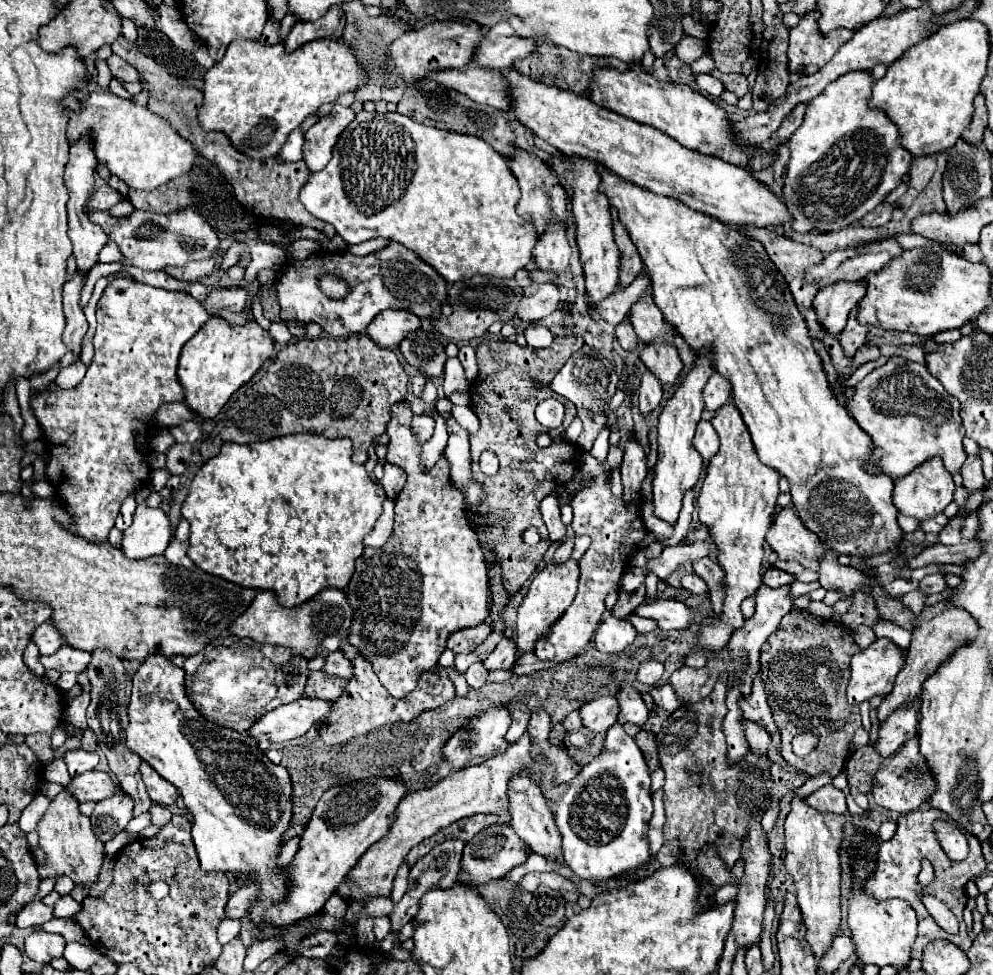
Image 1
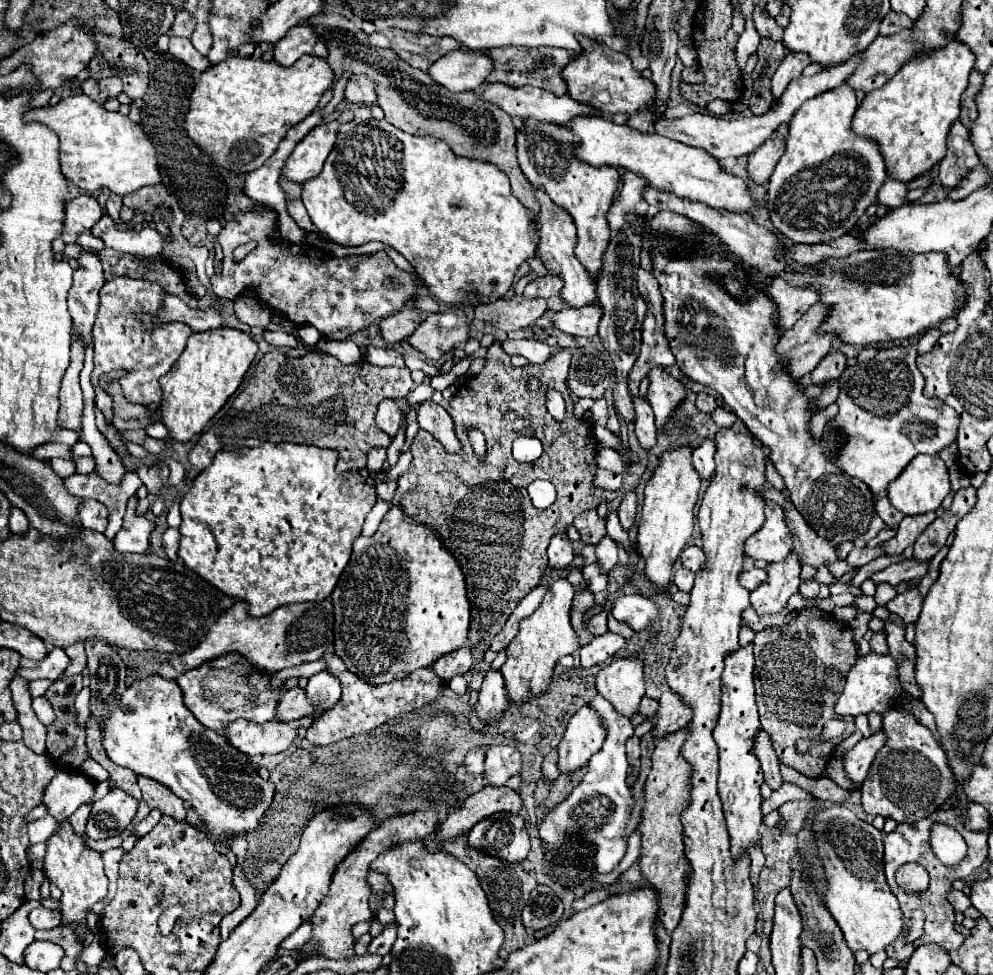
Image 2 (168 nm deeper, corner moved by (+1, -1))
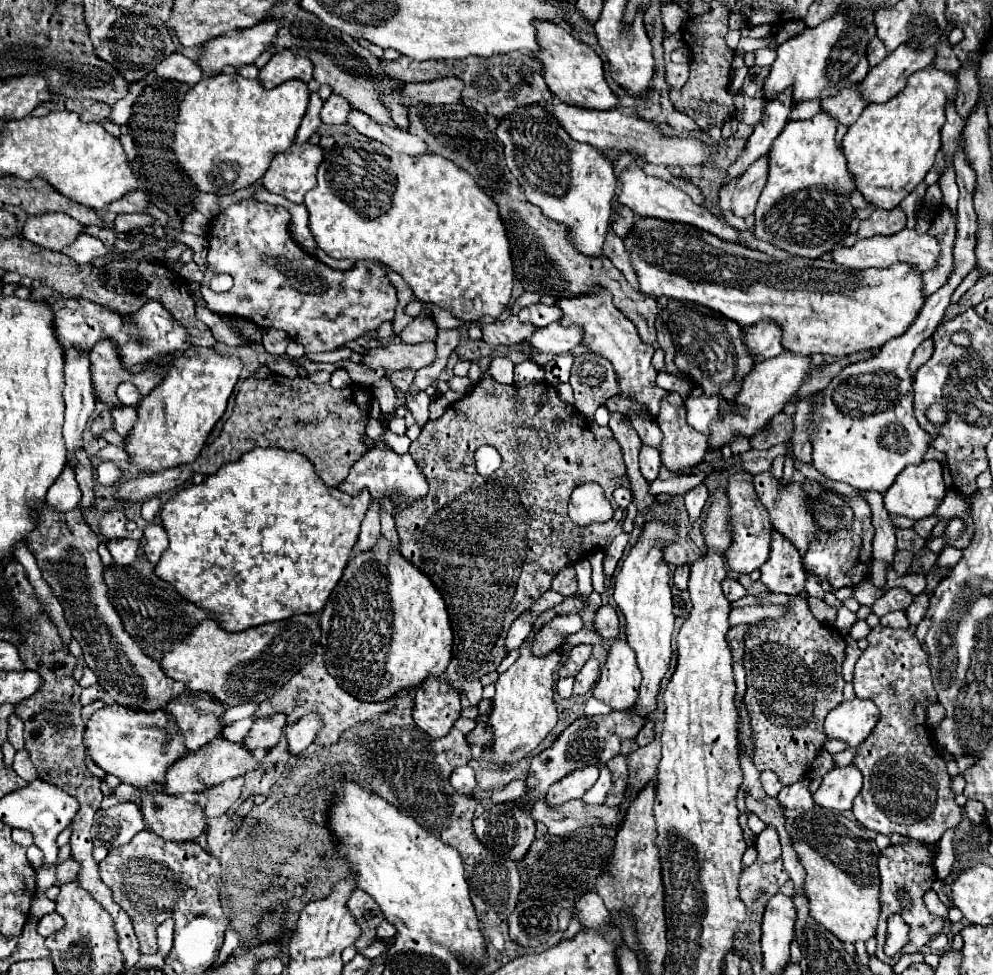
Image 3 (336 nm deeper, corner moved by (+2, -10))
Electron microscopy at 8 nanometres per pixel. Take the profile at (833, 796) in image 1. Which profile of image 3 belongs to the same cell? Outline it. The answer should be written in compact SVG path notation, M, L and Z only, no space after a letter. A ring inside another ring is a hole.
M766 826L758 834L756 848L758 848L758 860L762 860L762 862L772 862L782 854L782 846L780 846L778 832L774 826Z

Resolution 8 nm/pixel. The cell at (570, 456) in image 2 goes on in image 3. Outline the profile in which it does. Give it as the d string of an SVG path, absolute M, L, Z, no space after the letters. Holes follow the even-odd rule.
M482 356L478 360L482 370L478 386L474 386L462 400L448 406L440 418L430 420L410 444L408 452L426 476L428 494L396 512L400 552L430 576L448 604L450 622L454 626L454 658L444 676L452 684L480 680L484 674L496 670L506 656L504 638L510 624L550 590L550 578L554 578L562 566L588 556L596 546L604 546L624 516L624 510L612 498L612 492L618 488L614 478L626 474L618 442L598 440L590 432L584 416L562 402L556 389L546 382L528 386L498 384L488 374L490 362L492 356ZM556 416L562 418L558 430L552 428L552 418ZM484 444L494 446L502 456L500 470L486 478L478 474L474 464L474 452ZM586 482L596 482L604 488L606 498L612 502L614 516L598 528L582 530L568 518L568 500L572 490Z

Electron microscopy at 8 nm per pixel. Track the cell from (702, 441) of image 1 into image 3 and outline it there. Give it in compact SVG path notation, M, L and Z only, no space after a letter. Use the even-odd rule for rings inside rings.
M698 484L696 488L692 488L688 494L686 494L686 510L690 514L690 524L696 522L702 514L702 508L706 504L706 498L708 498L708 488L706 484Z

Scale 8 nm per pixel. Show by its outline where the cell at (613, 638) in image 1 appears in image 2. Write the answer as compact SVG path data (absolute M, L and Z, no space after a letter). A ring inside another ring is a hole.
M607 631L605 635L593 637L591 643L587 643L585 647L581 647L579 657L581 657L581 667L589 669L595 667L599 663L605 663L607 659L611 659L621 647L625 645L625 639L621 635L615 635L611 631Z

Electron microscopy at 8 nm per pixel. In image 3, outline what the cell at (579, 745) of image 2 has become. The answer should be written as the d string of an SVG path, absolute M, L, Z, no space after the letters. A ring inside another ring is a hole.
M596 766L572 770L562 780L558 780L550 786L550 790L546 794L546 802L556 806L556 804L568 802L572 798L582 798L582 794L586 790L590 790L590 786L594 786L596 780L598 780L598 768Z

